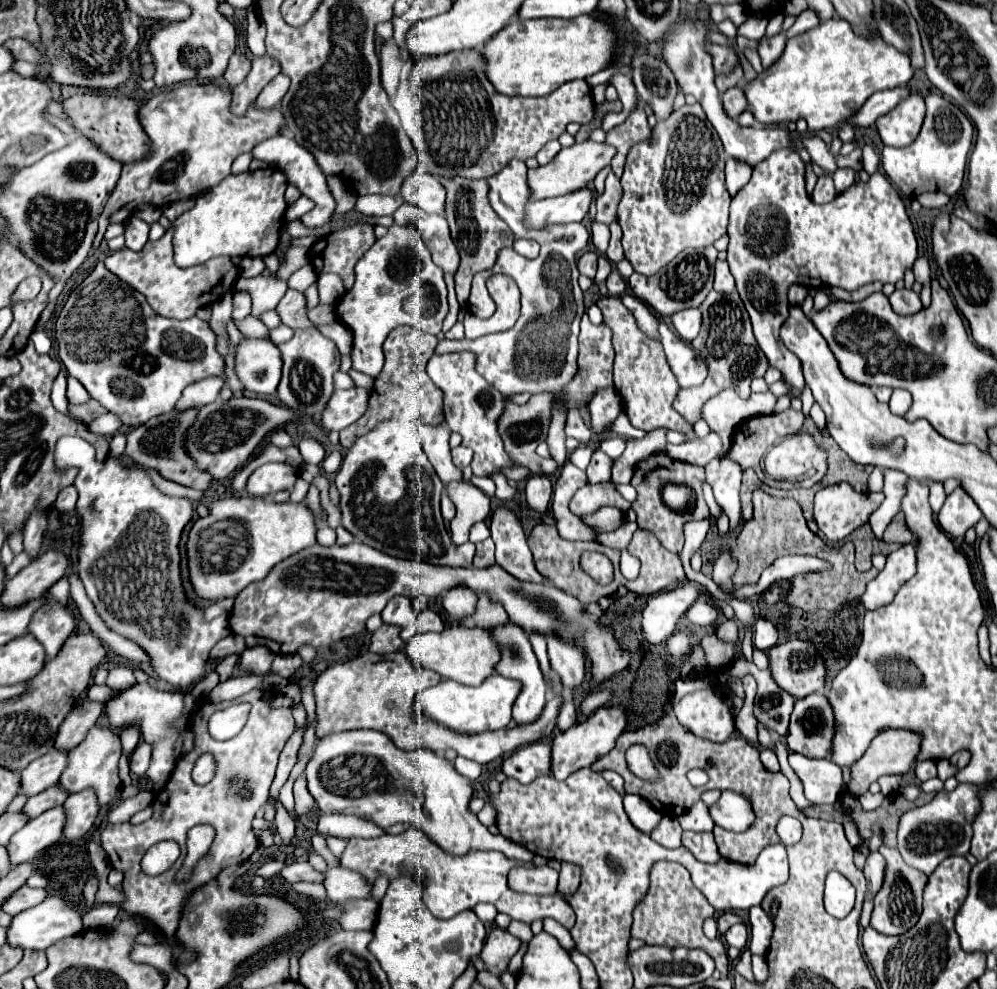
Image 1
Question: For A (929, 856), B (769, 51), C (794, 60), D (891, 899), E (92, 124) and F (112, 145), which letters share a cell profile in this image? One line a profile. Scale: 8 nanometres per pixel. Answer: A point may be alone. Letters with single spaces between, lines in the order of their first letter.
A
B
C
D
E F

